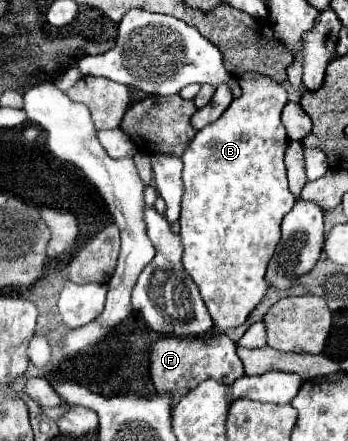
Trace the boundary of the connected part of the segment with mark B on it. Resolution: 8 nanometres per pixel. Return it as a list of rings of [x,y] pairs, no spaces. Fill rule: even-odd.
[[[244,73],[240,77],[240,99],[234,99],[230,107],[222,113],[218,121],[200,129],[190,141],[186,153],[182,155],[184,171],[184,197],[180,211],[180,237],[184,245],[184,269],[194,279],[200,295],[214,319],[214,335],[226,329],[238,327],[246,321],[250,311],[264,297],[268,285],[264,281],[266,265],[280,241],[282,217],[296,203],[294,195],[288,191],[284,149],[288,143],[286,129],[280,123],[282,107],[286,105],[286,89],[262,77],[258,73]]]

